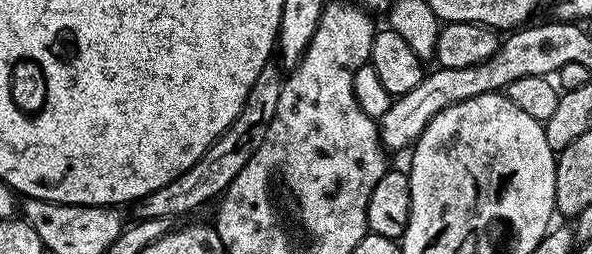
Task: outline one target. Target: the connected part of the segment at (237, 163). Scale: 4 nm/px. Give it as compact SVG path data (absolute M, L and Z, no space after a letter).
M274 61L266 63L264 69L256 77L252 89L249 90L248 97L245 98L245 107L237 115L236 121L207 149L200 161L181 174L176 181L169 182L168 185L154 190L152 194L137 200L134 205L135 218L137 220L173 220L196 210L200 205L206 204L213 198L215 200L221 196L263 141L264 135L268 131L268 125L272 123L272 118L276 115L283 82L284 73L281 66Z

